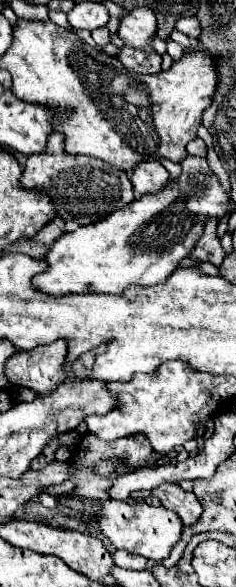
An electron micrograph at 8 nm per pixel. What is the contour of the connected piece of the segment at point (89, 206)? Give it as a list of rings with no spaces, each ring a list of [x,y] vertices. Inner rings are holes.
[[[61,133],[49,135],[47,147],[43,153],[29,155],[25,169],[23,169],[21,185],[25,189],[43,191],[51,199],[55,213],[61,219],[75,221],[79,225],[97,223],[97,221],[109,217],[113,211],[123,209],[125,205],[129,205],[135,199],[133,185],[123,171],[119,171],[95,157],[65,153]]]

